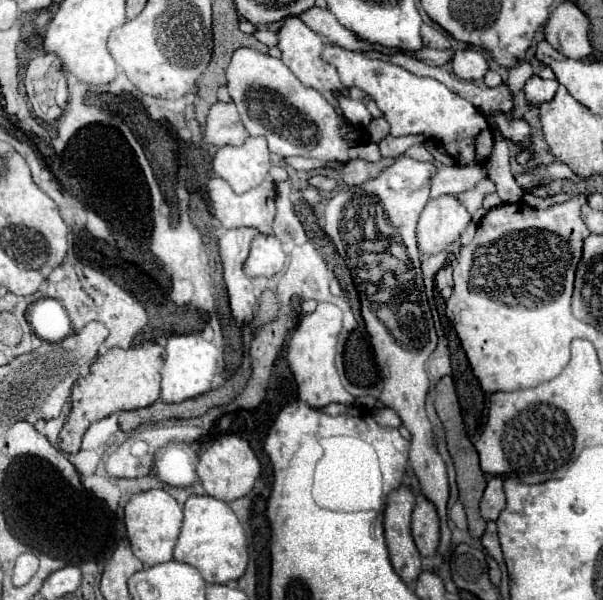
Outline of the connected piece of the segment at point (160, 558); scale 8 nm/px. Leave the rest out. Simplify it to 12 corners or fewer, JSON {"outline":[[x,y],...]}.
{"outline":[[163,489],[125,505],[133,553],[145,565],[173,559],[183,509]]}

